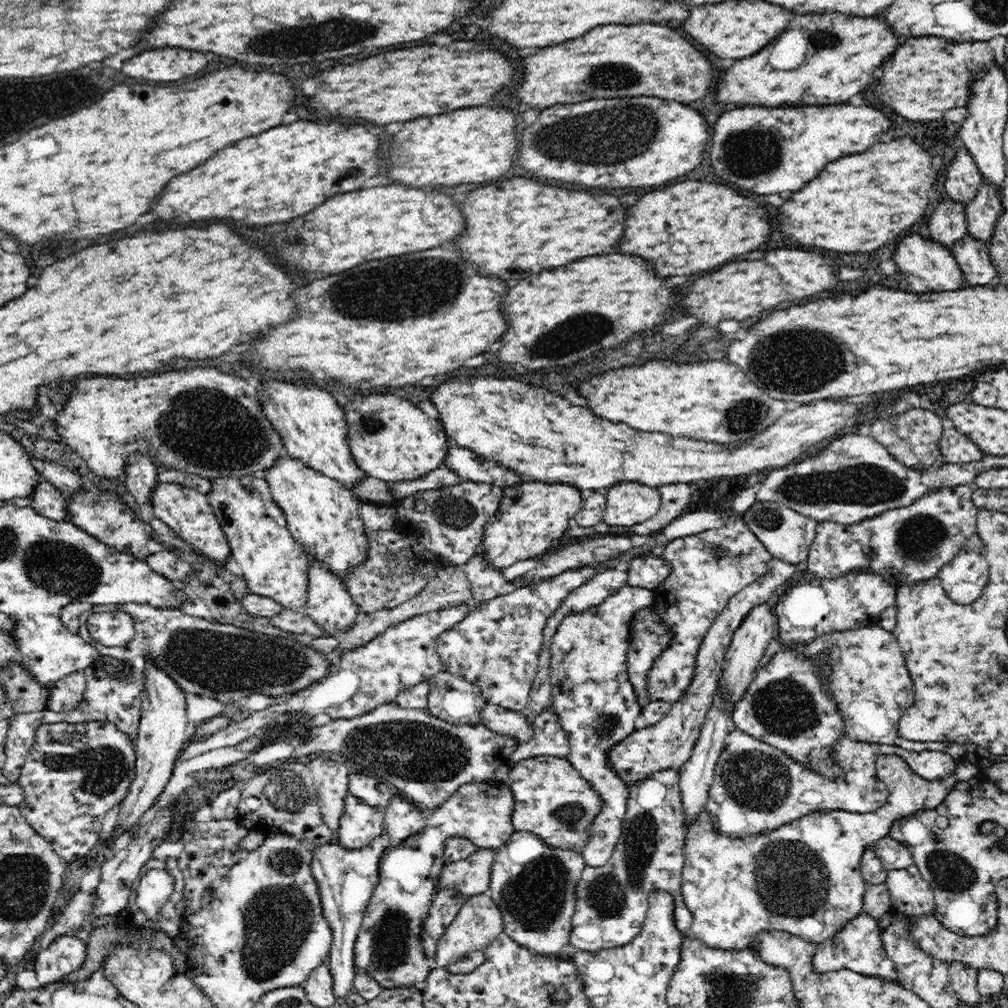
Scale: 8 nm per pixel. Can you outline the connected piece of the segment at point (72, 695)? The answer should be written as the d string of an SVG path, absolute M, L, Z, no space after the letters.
M77 671L68 674L54 684L55 693L52 694L50 710L54 712L72 711L78 709L80 700L85 694L85 673Z

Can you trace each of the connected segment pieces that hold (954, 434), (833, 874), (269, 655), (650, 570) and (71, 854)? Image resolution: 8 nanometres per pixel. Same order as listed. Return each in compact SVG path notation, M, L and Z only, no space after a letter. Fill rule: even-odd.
M944 420L945 429L940 448L946 463L979 462L986 453L972 440L972 437L960 432L952 420Z
M898 754L880 755L877 758L877 774L887 785L889 796L884 806L871 813L812 810L777 829L762 830L756 834L728 835L713 826L715 819L705 808L698 810L687 822L685 832L683 897L695 915L688 936L722 952L746 949L752 936L762 930L790 931L818 943L830 938L844 927L848 919L856 918L863 912L863 898L868 884L859 868L866 849L877 840L888 837L894 822L916 813L938 809L958 784L980 778L978 767L961 759L956 762L954 772L942 776L942 779L928 780L914 772L907 760ZM802 902L806 902L804 916L816 916L818 920L802 920Z
M94 604L80 616L78 636L89 642L100 655L109 655L132 662L138 656L151 651L168 670L184 691L202 697L231 704L251 694L277 697L292 695L306 689L326 675L329 668L325 656L317 654L309 646L294 639L268 636L266 634L222 624L198 616L190 616L179 610L152 608L150 604ZM122 611L133 618L134 634L123 646L106 647L100 644L87 629L91 613Z
M643 554L634 557L627 570L627 584L655 589L669 574L668 563L660 556Z
M108 720L40 724L34 736L35 742L22 765L20 782L17 783L25 793L22 804L19 804L20 810L27 821L52 843L56 854L64 862L82 860L101 839L100 830L106 814L122 802L136 780L135 738L129 738L114 722Z

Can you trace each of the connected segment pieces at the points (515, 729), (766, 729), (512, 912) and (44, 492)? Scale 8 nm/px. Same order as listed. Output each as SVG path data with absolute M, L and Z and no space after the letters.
M487 701L480 710L479 723L503 734L514 734L519 738L520 744L526 743L532 736L533 729L528 725L524 715Z
M786 650L774 654L772 660L756 672L753 686L736 705L736 712L731 717L736 728L774 743L795 758L810 758L823 774L832 775L835 771L825 747L844 735L844 724L836 703L821 689L813 666L796 658L795 654Z
M528 831L512 834L493 854L492 882L488 890L501 910L504 933L538 954L558 954L569 943L576 882L586 865L583 854L575 847L552 846L546 838Z
M42 480L35 492L34 500L30 500L27 505L54 521L71 523L75 521L70 501L63 495L61 489L49 480Z

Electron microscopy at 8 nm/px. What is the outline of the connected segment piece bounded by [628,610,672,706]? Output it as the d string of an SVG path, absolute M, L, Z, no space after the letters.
M647 610L638 613L640 622L639 640L630 642L628 651L628 665L630 665L631 680L639 692L639 699L643 706L649 703L645 693L646 678L654 660L662 654L672 639L662 625L656 625L656 617Z

